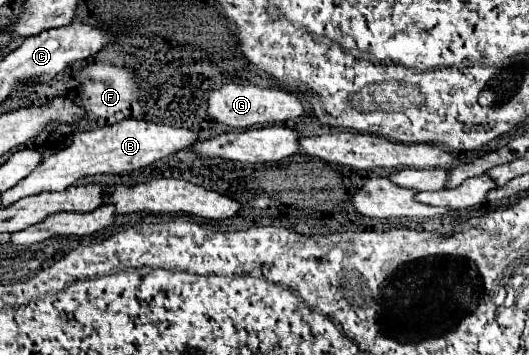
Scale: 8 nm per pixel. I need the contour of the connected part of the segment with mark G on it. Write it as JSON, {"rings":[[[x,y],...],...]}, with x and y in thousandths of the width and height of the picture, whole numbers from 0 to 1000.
{"rings":[[[425,234],[414,251],[403,251],[395,262],[391,285],[391,324],[422,352],[444,358],[444,363],[471,363],[490,352],[516,352],[516,346],[539,346],[546,335],[558,335],[573,324],[573,296],[561,268],[531,256],[524,245],[478,245],[478,239],[448,239],[448,234]]]}

